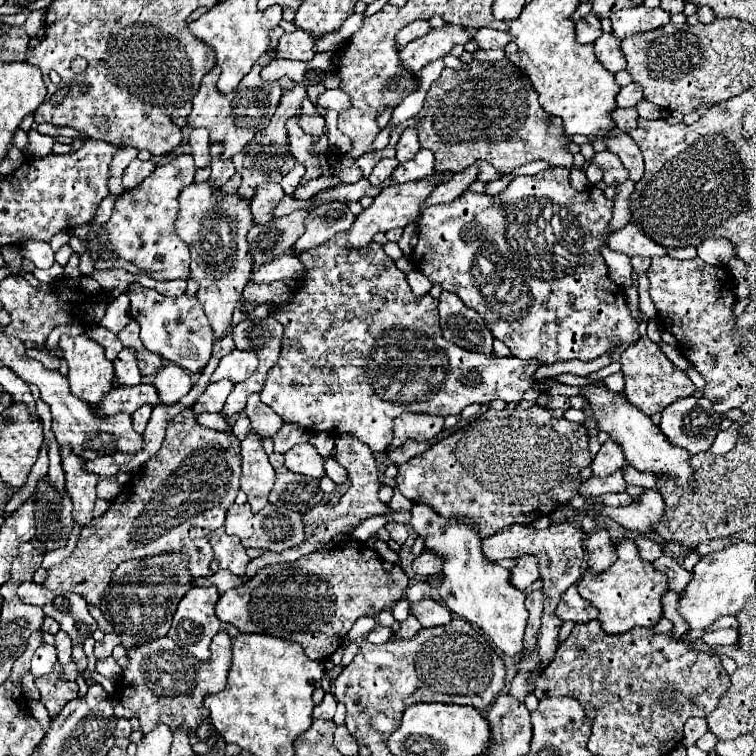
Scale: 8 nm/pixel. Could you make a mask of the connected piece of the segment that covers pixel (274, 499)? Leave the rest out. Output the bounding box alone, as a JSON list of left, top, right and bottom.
[269,459,323,513]

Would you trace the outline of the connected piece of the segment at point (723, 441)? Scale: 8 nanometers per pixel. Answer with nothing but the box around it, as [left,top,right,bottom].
[709,423,739,455]

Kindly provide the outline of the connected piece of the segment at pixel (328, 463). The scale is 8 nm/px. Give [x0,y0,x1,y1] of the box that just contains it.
[323,457,347,483]

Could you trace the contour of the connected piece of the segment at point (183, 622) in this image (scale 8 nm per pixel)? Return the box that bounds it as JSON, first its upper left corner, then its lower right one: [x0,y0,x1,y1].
[169,585,221,661]

